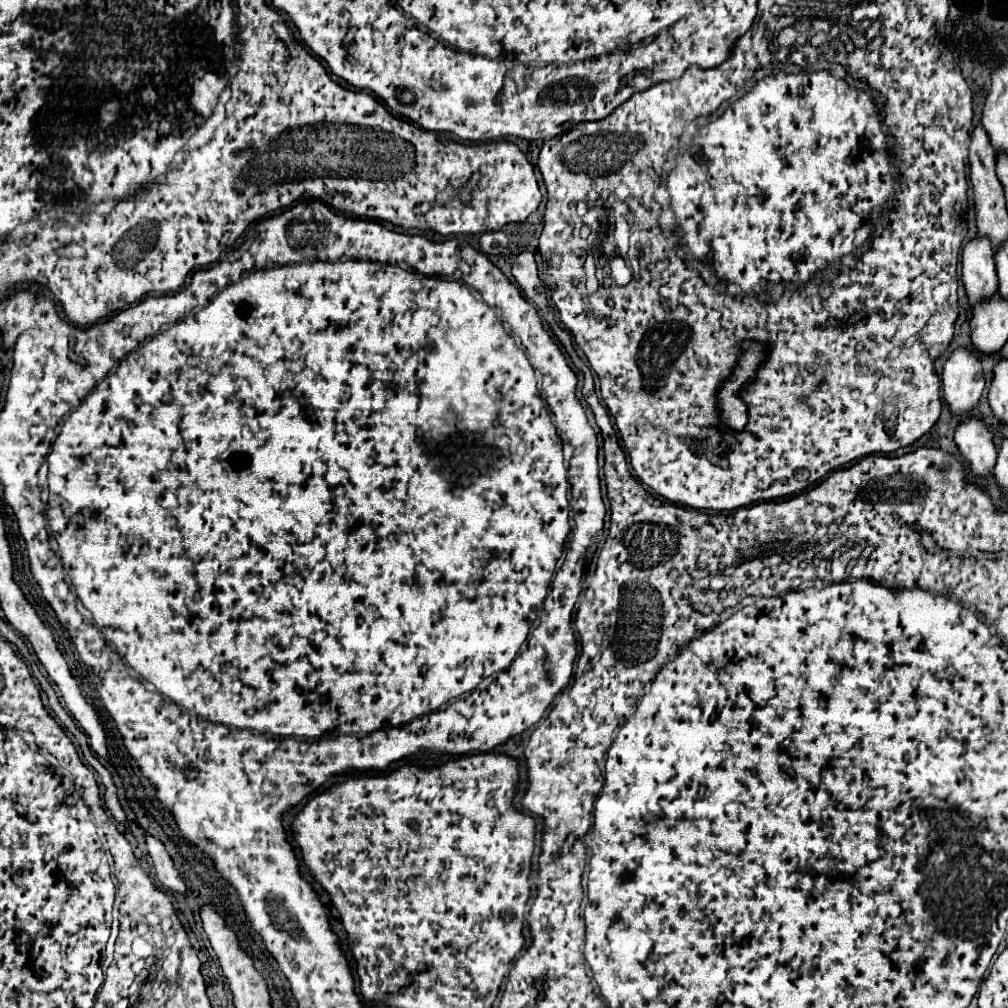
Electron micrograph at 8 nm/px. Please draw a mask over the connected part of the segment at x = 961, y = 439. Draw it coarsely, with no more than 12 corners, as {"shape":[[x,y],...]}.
{"shape":[[968,416],[954,442],[970,472],[994,470],[996,448],[986,424]]}

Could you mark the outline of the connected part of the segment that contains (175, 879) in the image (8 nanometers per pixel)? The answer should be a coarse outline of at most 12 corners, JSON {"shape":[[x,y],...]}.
{"shape":[[146,834],[148,854],[162,886],[184,892],[164,844]]}

